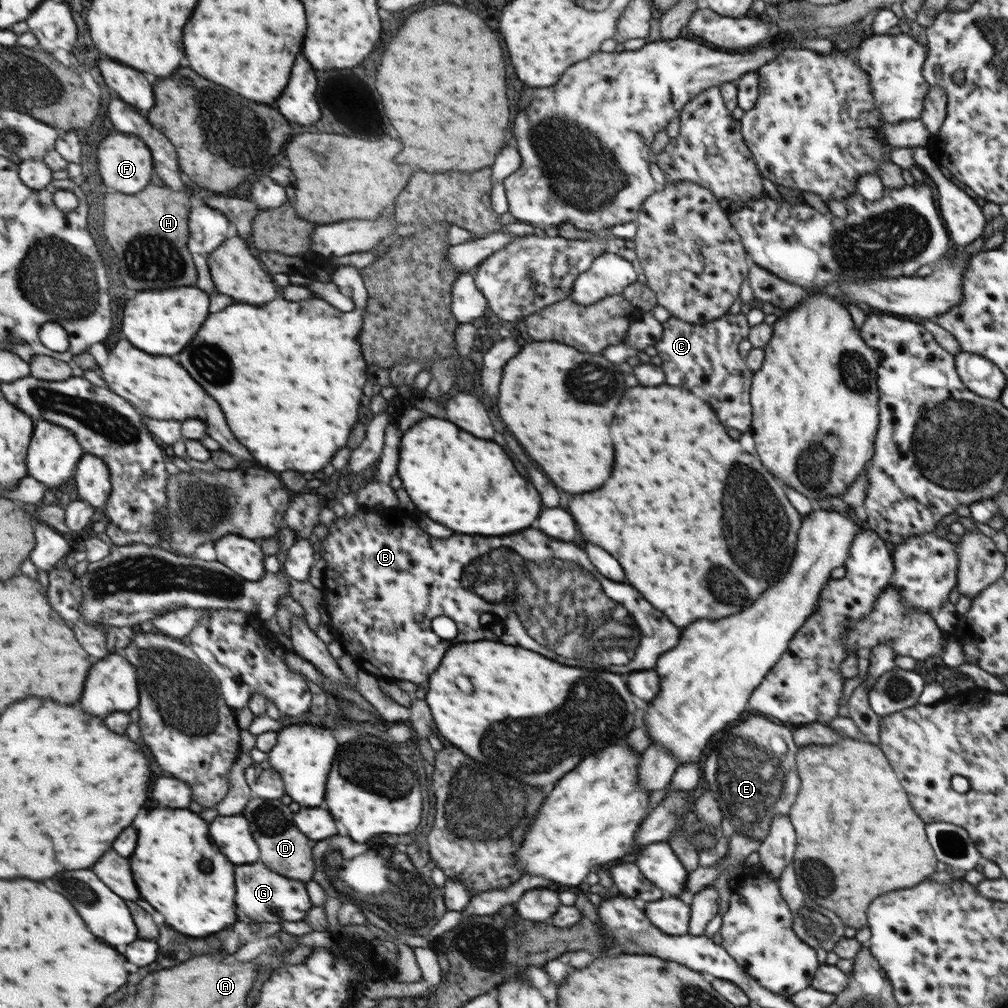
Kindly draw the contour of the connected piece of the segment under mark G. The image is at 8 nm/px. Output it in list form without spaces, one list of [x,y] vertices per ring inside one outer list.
[[[261,862],[239,866],[235,874],[239,876],[239,896],[237,896],[239,910],[245,910],[257,922],[305,921],[308,912],[314,907],[308,888],[305,886],[306,882],[281,876],[281,874],[269,870]]]

